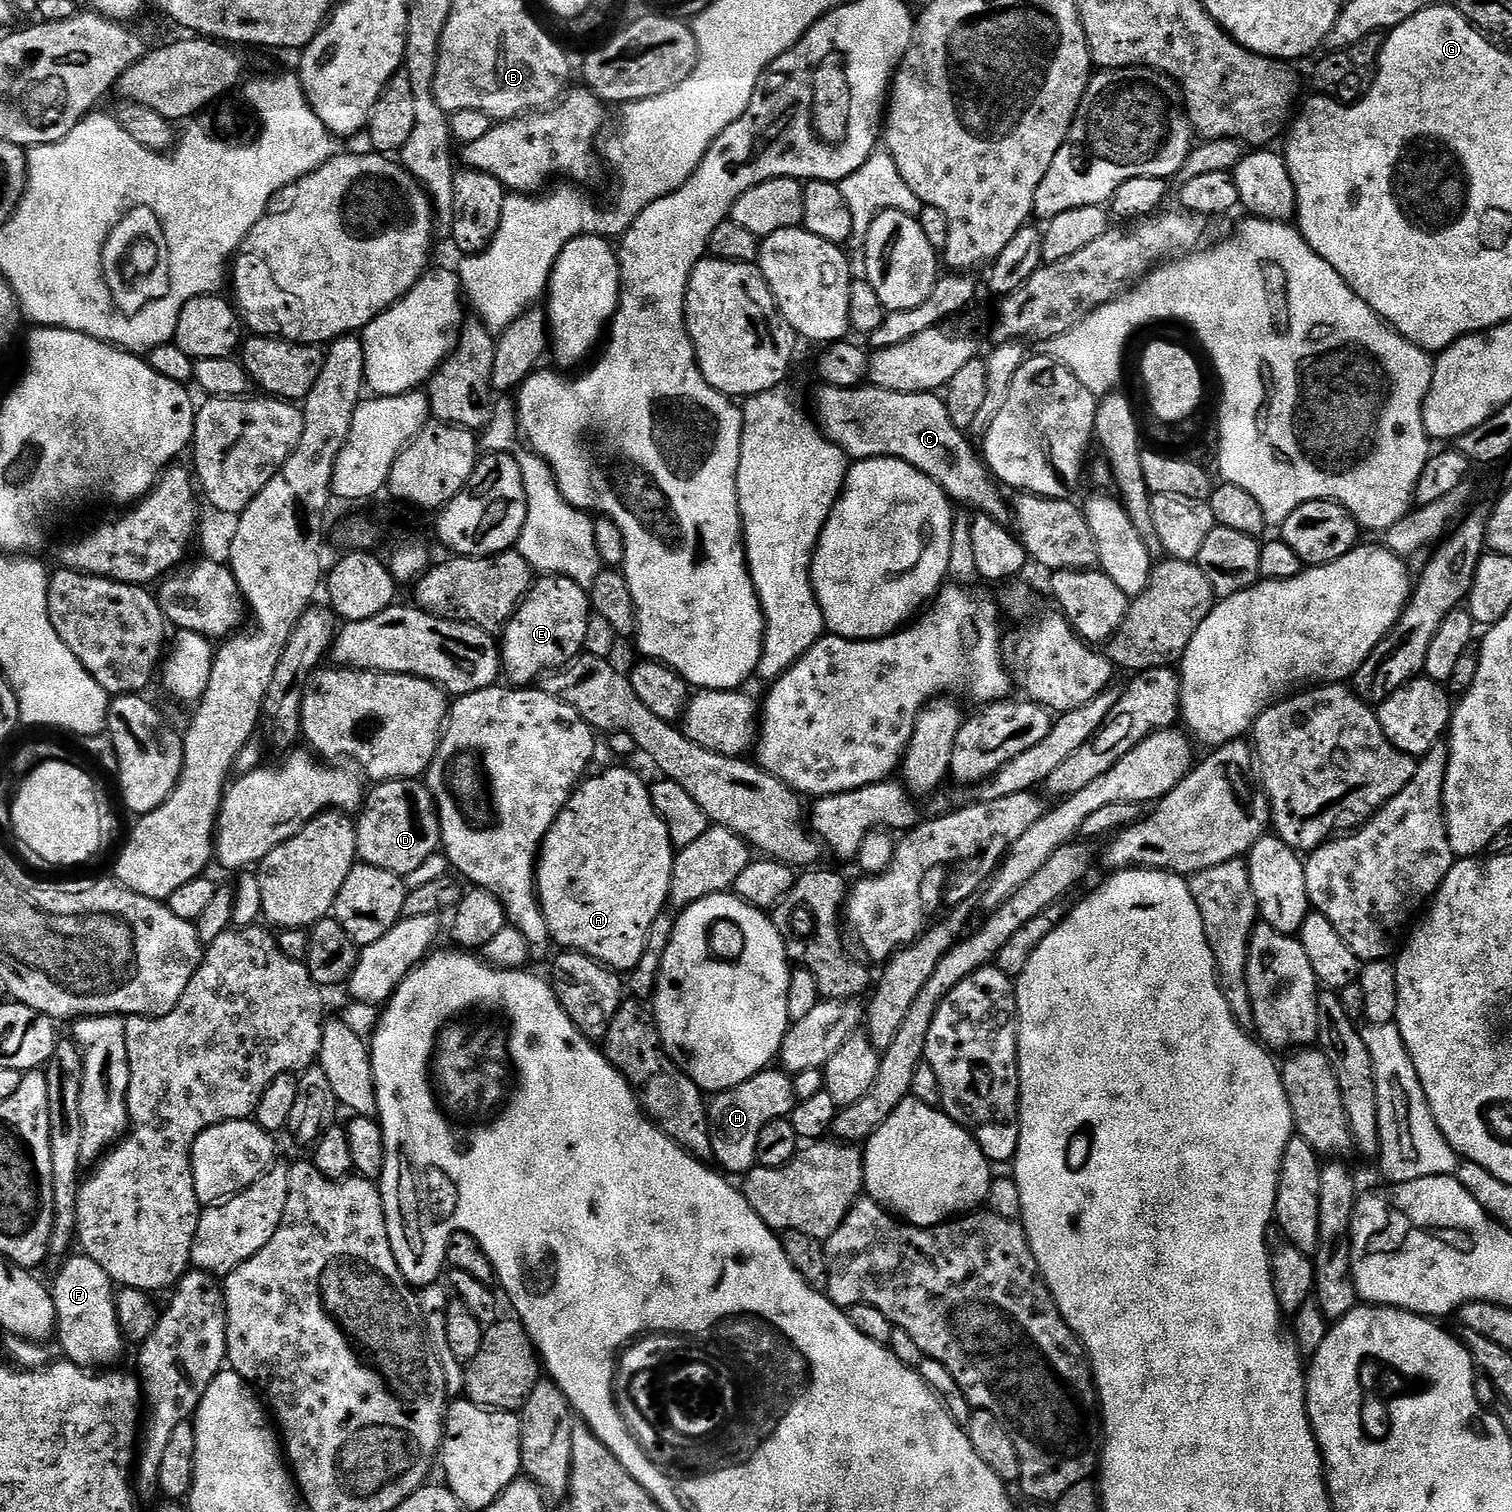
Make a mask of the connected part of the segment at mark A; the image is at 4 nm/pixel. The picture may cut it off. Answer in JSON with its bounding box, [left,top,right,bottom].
[536,768,674,974]

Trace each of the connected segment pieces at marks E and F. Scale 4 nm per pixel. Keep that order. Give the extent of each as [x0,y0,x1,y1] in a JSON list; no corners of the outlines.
[[498,575,590,686],[50,1254,126,1370]]

